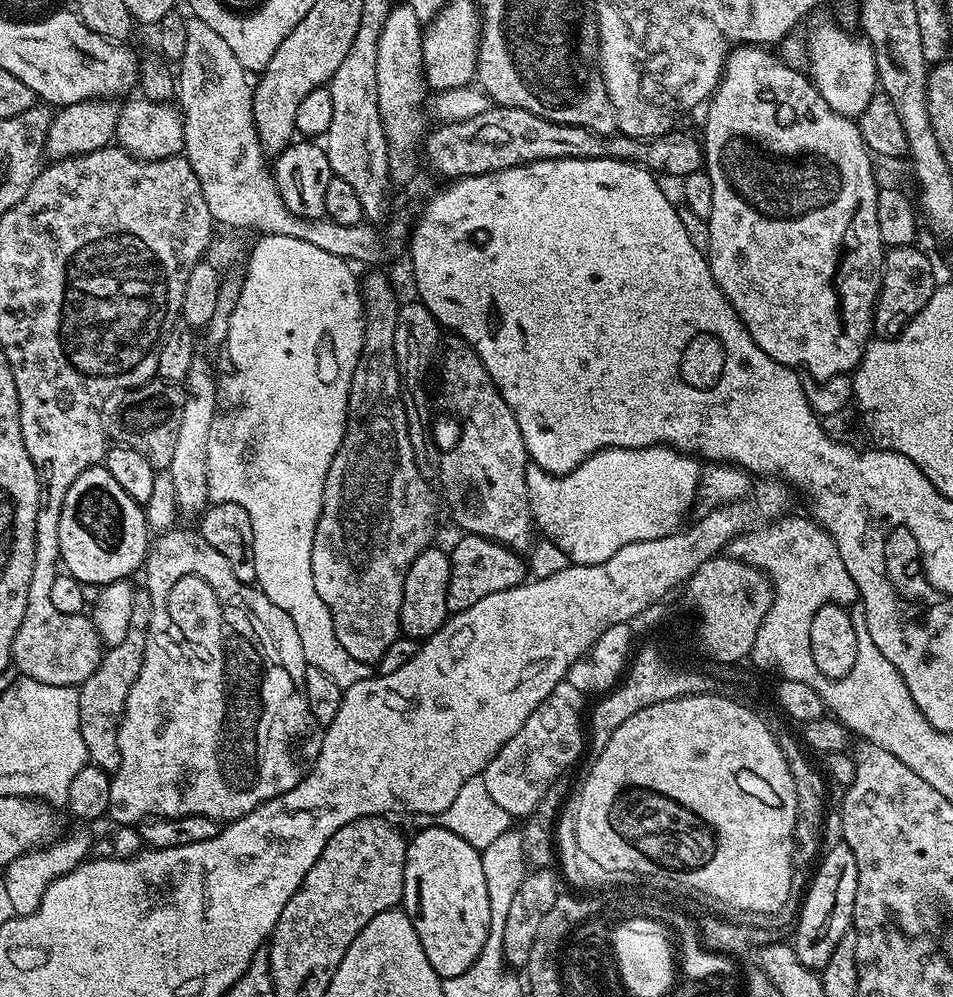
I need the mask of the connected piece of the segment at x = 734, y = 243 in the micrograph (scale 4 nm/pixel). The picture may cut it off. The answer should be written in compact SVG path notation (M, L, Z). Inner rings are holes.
M737 46L728 53L728 61L724 64L724 75L720 77L719 84L716 85L716 91L710 97L710 103L707 105L708 117L704 120L704 138L702 137L703 147L703 165L706 167L708 177L710 178L710 186L714 190L714 206L710 210L706 227L708 227L708 248L706 244L706 255L708 265L714 274L714 282L718 282L718 286L722 290L722 294L726 294L726 298L732 303L732 308L739 314L740 320L744 324L744 329L750 334L750 338L754 338L754 342L763 352L770 354L770 358L774 358L774 362L779 364L787 364L789 368L806 371L812 375L813 381L819 382L828 380L831 376L848 374L855 369L856 365L864 356L864 353L870 343L870 337L874 332L874 309L876 307L876 298L880 295L880 283L884 277L884 253L886 245L882 242L880 231L878 230L878 194L880 188L876 184L876 172L872 169L873 153L869 152L868 147L864 145L864 140L860 136L860 125L855 119L836 113L831 108L822 94L819 93L812 80L803 72L798 72L791 68L788 64L783 64L776 56L771 56L769 49L764 46ZM844 260L844 264L848 267L848 272L844 272L840 276L840 285L832 284L836 280L836 275L840 272L840 263Z

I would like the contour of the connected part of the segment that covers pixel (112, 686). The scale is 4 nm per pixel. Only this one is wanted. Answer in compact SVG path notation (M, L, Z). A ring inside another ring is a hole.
M137 590L134 594L134 610L130 610L130 630L126 630L126 638L101 655L100 665L94 674L90 674L90 678L86 678L86 682L78 688L78 722L82 730L82 742L86 742L89 761L109 774L120 768L118 725L120 717L124 715L130 686L134 686L138 670L142 670L151 613L150 594L146 590Z

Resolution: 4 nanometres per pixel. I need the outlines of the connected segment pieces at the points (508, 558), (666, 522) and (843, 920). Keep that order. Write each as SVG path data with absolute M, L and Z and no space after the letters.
M461 535L461 540L450 548L452 565L450 566L450 586L446 594L449 613L461 612L474 602L486 598L486 594L498 594L502 590L516 588L526 580L526 560L521 553L499 544L497 540L488 540L484 536Z
M657 446L654 448L603 448L602 451L595 452L593 456L586 458L586 462L582 462L582 466L578 466L568 476L551 476L550 473L532 466L525 471L524 477L528 483L528 504L532 508L534 524L539 531L540 528L544 531L541 532L543 539L554 542L554 546L558 546L558 550L562 550L562 554L566 554L573 564L601 564L606 562L606 558L614 558L614 554L618 554L622 546L630 546L630 542L666 538L672 532L677 531L685 523L683 520L688 507L697 503L696 491L700 485L701 473L701 461L695 455L677 452L676 449L667 446Z
M843 842L829 847L823 853L799 905L800 921L796 924L796 937L790 940L802 966L819 970L826 966L826 962L830 962L834 946L838 946L838 942L852 927L854 894L857 890L858 866L854 862L854 854Z

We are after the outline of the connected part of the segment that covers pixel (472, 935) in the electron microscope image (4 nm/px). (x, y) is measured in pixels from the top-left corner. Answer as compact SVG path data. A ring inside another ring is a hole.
M439 826L422 829L416 837L411 837L410 844L408 858L414 872L416 868L414 923L418 938L422 942L422 950L426 950L426 958L430 966L434 966L434 970L441 978L457 976L470 970L490 930L492 911L490 894L486 890L486 874L482 874L481 849L470 846L470 842L458 838L458 834Z

